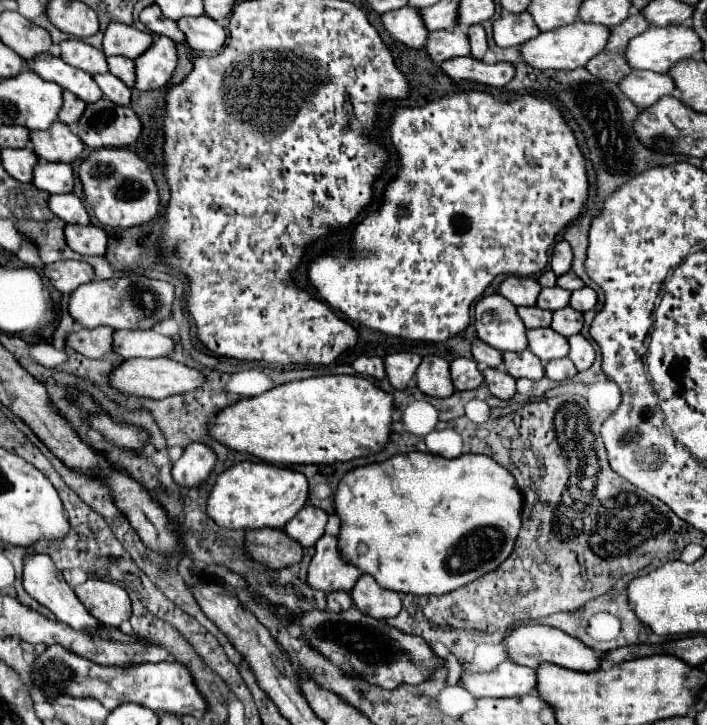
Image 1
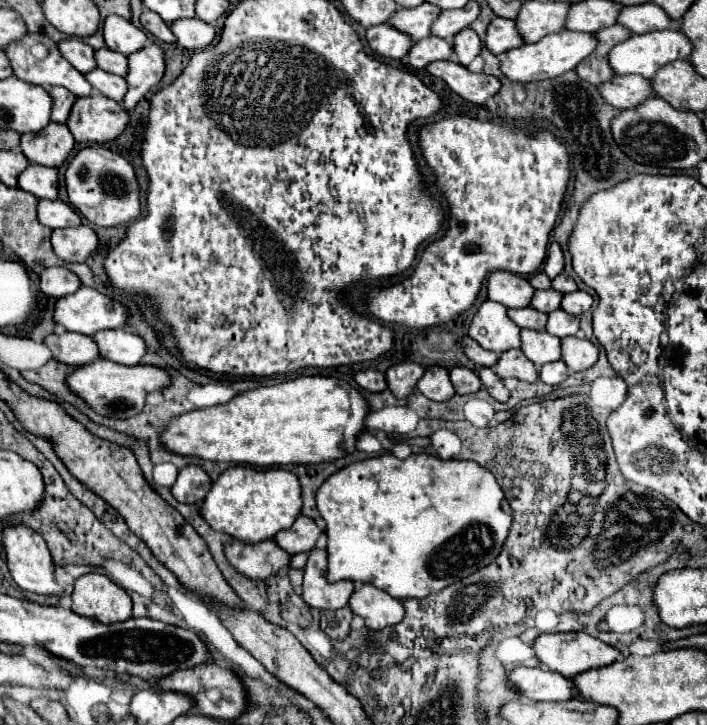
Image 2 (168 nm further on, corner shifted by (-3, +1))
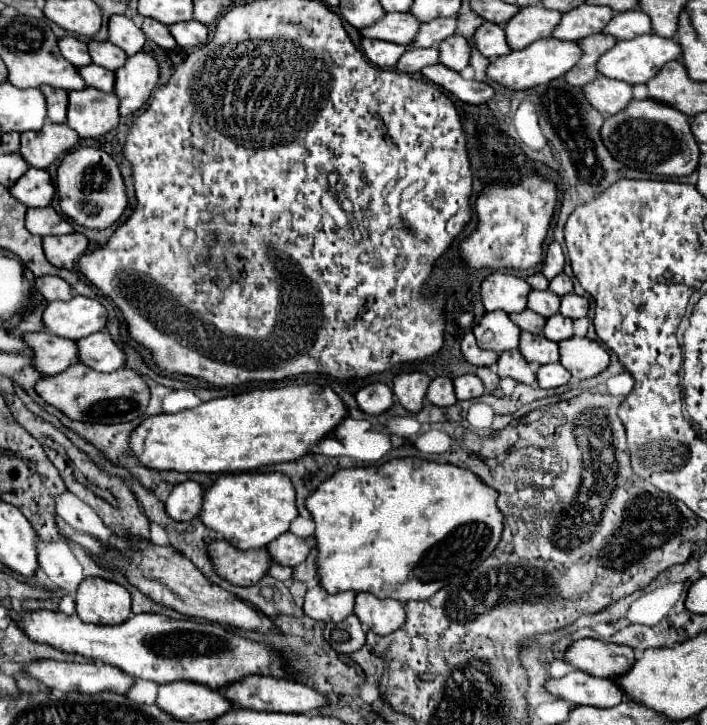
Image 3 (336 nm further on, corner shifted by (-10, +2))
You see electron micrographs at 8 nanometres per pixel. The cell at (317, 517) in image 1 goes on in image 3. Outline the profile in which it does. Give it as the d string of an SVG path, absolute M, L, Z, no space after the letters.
M283 533L279 539L273 539L267 545L267 551L273 559L273 563L277 565L285 565L285 567L295 567L301 561L305 561L305 557L309 555L309 545L295 537L293 533Z

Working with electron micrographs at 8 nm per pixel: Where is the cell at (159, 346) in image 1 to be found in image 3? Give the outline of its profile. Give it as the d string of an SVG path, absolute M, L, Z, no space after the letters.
M99 331L99 333L79 339L77 341L77 359L79 363L95 371L103 371L103 373L107 371L111 373L125 365L123 351L111 341L107 331Z

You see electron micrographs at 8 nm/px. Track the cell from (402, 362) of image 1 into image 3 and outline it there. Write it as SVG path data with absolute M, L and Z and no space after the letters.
M401 373L393 379L393 395L409 411L419 413L423 407L429 377L423 373Z

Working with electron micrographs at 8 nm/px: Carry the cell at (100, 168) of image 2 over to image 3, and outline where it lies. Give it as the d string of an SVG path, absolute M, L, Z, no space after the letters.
M79 147L65 155L57 169L55 189L59 195L61 213L73 223L89 229L111 227L127 209L125 183L117 169L117 163L105 151L95 147Z

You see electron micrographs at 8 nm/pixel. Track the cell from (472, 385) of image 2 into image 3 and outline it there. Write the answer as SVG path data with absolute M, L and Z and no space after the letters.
M463 375L463 377L457 377L453 381L455 385L455 395L459 401L465 401L465 399L479 399L483 393L485 393L485 387L481 383L481 379L477 375Z

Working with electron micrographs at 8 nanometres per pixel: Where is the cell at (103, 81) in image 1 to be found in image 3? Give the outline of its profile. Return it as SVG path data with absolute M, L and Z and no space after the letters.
M87 65L87 67L77 67L79 75L83 77L83 81L89 85L89 87L95 87L99 91L105 91L105 93L111 93L113 91L113 85L115 85L115 73L107 71L105 67L99 67L99 65Z

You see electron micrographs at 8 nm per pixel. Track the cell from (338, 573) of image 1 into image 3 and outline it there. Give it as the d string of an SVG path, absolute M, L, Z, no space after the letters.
M317 585L315 589L307 591L303 611L315 621L339 623L353 613L353 601L355 601L353 591L345 591L339 595L327 595L323 587Z

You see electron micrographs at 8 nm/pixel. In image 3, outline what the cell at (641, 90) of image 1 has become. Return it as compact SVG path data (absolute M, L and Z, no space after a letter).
M599 75L591 83L587 83L583 89L583 97L591 107L595 107L601 115L615 115L627 103L631 101L631 85L617 81L617 79L607 79Z

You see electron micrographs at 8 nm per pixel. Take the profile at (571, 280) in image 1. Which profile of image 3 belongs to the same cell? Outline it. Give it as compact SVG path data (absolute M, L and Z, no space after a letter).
M559 273L555 279L551 279L549 281L549 289L555 293L555 295L567 295L567 293L571 293L573 291L573 283L571 283L571 279L565 275L565 273Z

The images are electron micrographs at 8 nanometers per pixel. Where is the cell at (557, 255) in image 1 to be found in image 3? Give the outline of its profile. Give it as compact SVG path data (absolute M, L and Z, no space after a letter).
M551 241L549 247L547 247L547 251L545 251L545 259L543 259L541 273L547 279L553 279L553 277L557 277L563 271L563 265L565 265L565 257L563 257L561 245L557 241Z

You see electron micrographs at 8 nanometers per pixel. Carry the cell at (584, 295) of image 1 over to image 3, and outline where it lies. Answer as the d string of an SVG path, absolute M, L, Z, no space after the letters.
M567 293L561 297L561 309L559 313L569 317L569 319L579 319L585 317L589 311L589 301L585 297L579 297L575 293Z

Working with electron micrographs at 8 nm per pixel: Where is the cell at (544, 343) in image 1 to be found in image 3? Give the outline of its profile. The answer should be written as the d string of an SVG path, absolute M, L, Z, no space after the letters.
M523 331L521 333L521 341L519 341L519 351L533 365L559 361L559 347L557 347L557 343L547 341L543 335L531 335L531 333Z

